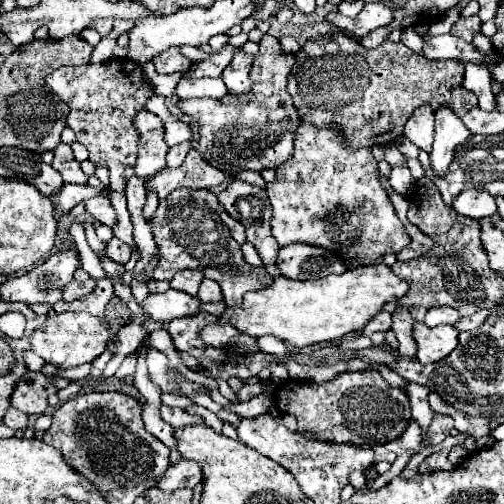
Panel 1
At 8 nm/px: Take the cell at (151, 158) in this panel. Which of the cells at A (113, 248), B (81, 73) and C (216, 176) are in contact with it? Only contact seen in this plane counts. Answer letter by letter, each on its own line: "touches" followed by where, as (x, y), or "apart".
A: apart
B: touches (137, 135)
C: touches (156, 173)

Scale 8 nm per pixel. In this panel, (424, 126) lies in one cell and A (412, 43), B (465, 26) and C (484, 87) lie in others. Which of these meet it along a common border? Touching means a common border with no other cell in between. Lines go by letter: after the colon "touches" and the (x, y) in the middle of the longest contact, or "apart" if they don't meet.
A: apart
B: apart
C: apart

